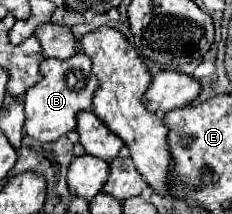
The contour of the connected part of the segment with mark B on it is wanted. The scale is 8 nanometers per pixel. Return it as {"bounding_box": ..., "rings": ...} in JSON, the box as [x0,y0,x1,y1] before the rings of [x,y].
{"bounding_box":[25,54,97,142],"rings":[[[75,54],[65,62],[43,60],[41,72],[43,80],[25,92],[25,134],[39,142],[53,142],[75,130],[75,114],[79,110],[91,110],[97,78],[91,72],[91,60],[87,54]]]}

